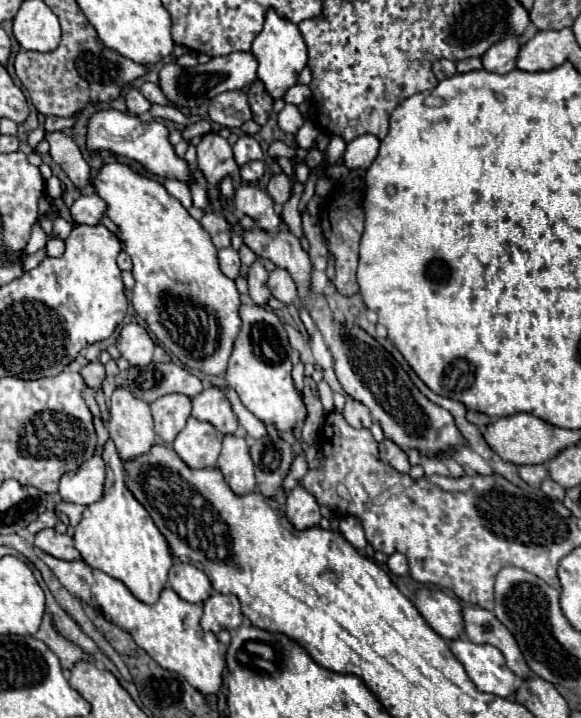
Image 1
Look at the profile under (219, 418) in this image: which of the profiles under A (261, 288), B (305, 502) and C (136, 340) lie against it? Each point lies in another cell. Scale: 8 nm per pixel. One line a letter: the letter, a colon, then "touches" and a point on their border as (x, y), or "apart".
A: apart
B: apart
C: apart

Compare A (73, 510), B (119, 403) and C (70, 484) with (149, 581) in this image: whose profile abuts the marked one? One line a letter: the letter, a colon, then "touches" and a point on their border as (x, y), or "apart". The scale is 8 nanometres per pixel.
A: touches (81, 516)
B: touches (116, 448)
C: touches (103, 482)

